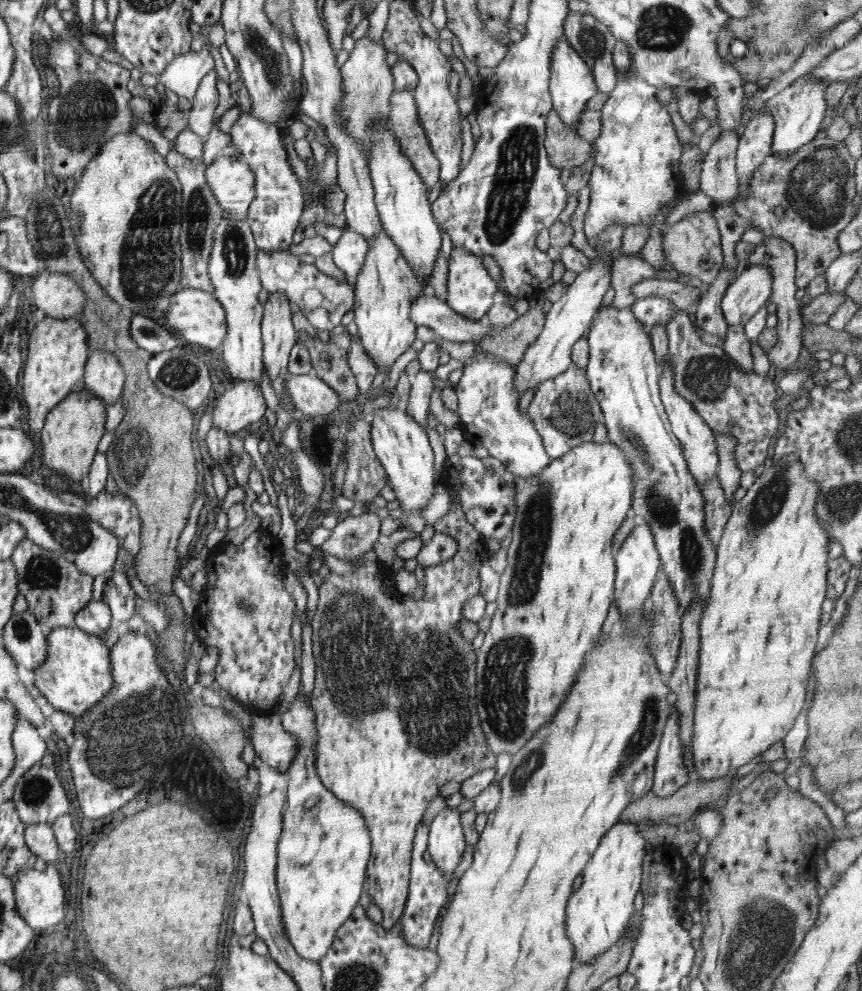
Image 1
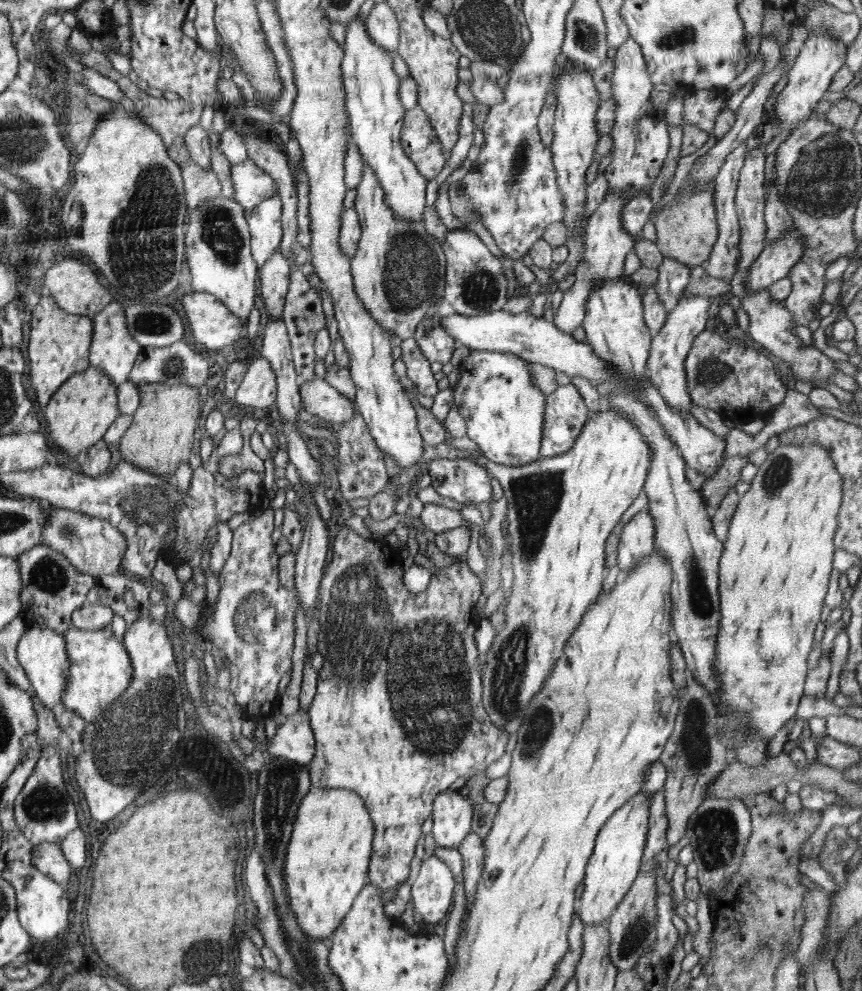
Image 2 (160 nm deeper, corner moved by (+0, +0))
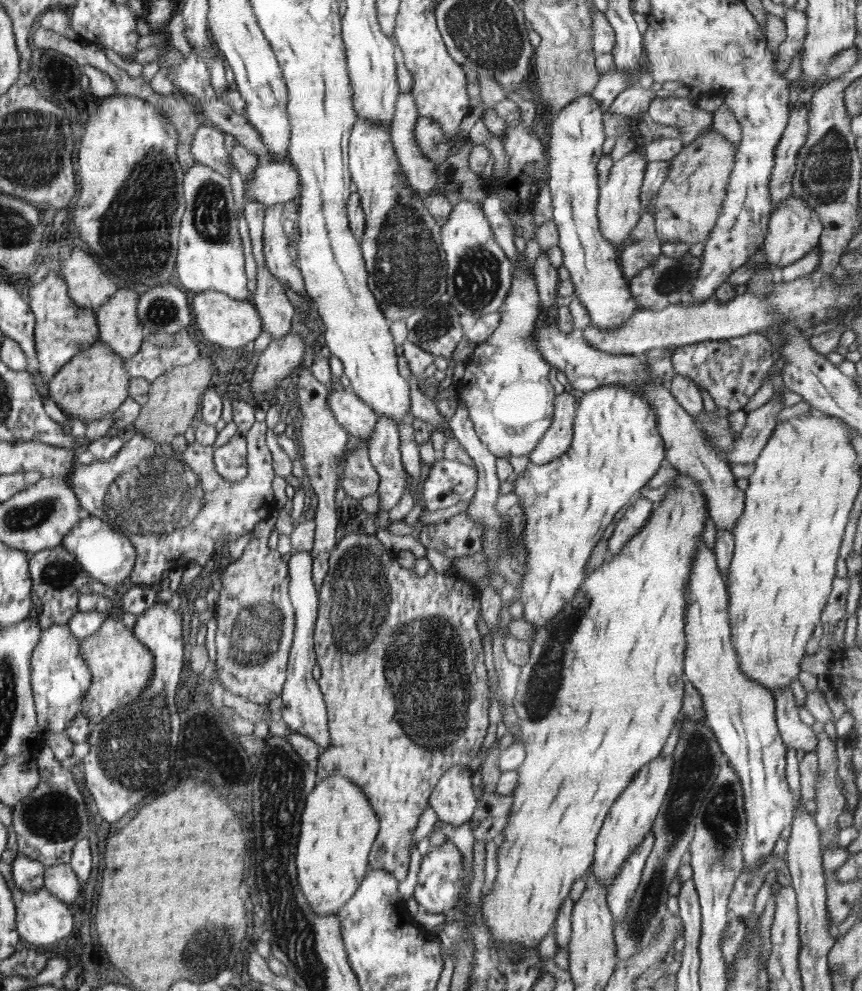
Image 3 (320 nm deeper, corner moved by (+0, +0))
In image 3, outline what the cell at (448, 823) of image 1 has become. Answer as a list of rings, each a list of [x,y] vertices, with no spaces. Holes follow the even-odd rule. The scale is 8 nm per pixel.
[[[469,764],[452,765],[444,771],[429,798],[429,806],[445,824],[460,826],[477,807]]]

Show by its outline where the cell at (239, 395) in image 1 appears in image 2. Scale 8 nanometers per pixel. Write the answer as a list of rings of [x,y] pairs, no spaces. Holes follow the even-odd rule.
[[[255,357],[246,370],[242,384],[234,400],[245,408],[273,409],[278,396],[278,378],[271,362],[264,357]]]

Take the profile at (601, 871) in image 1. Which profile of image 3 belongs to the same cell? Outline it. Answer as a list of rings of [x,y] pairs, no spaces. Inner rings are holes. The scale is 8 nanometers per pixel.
[[[660,753],[632,777],[631,782],[610,807],[596,838],[594,860],[591,864],[592,876],[596,876],[604,892],[612,888],[622,863],[628,860],[632,852],[644,841],[644,837],[651,832],[651,826],[670,786],[673,766],[673,754],[665,756]]]

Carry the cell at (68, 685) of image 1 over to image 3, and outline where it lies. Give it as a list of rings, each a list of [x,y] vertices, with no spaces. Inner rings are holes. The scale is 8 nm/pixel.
[[[121,618],[106,619],[94,634],[80,640],[79,648],[94,677],[82,704],[82,714],[92,726],[124,706],[129,706],[151,683],[155,657],[139,641],[135,632],[124,625]]]

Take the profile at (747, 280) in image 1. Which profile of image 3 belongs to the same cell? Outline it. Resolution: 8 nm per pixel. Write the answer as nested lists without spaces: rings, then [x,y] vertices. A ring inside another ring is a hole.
[[[790,193],[771,212],[769,218],[769,233],[763,244],[764,257],[770,266],[779,272],[782,267],[795,263],[799,258],[807,255],[816,245],[823,231],[823,224],[817,212],[809,207],[804,199]]]

